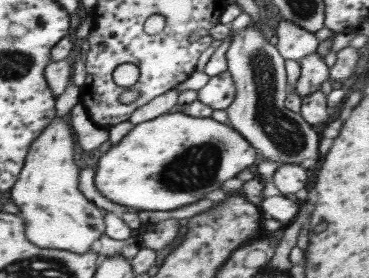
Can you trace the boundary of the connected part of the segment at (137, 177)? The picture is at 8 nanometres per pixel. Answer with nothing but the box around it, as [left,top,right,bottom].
[96,112,256,211]

